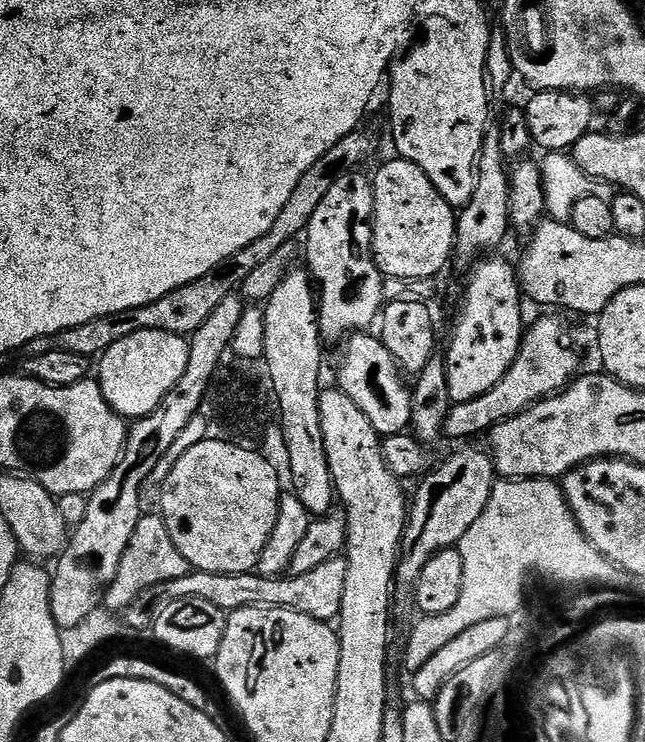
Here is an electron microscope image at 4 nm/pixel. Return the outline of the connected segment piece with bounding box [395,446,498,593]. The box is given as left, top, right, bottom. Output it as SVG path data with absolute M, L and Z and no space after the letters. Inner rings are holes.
M460 446L449 460L435 465L419 481L420 489L416 497L411 497L408 522L404 526L404 541L400 544L400 559L396 565L395 587L411 593L416 580L422 578L422 570L434 554L444 552L447 548L456 548L462 534L478 522L478 514L486 510L486 502L490 502L492 487L495 486L498 473L492 464L492 457L480 448Z

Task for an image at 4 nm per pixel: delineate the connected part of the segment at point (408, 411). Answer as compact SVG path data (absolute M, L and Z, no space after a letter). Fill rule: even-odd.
M361 330L345 339L340 352L340 391L347 394L354 406L370 418L370 426L382 438L402 436L412 426L412 388L404 379L405 373L392 356L390 350L381 342L379 335Z

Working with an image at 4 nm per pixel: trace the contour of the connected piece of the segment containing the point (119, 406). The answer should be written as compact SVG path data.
M142 330L138 334L130 334L130 338L122 338L122 342L114 342L114 346L110 346L110 350L106 350L98 360L98 383L108 405L125 418L139 418L151 414L162 402L162 398L166 398L166 394L175 392L182 374L186 374L188 346L189 341L185 337L162 330Z

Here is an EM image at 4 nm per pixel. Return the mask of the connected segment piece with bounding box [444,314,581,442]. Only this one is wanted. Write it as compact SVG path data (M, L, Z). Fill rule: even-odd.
M544 314L541 320L527 325L523 340L520 341L518 358L510 366L510 370L482 398L474 398L470 402L453 404L444 423L444 436L447 439L468 442L471 436L491 433L502 422L525 412L527 408L544 400L547 396L555 396L563 392L573 380L577 379L580 368L580 352L576 349L576 336L572 328L560 314Z

